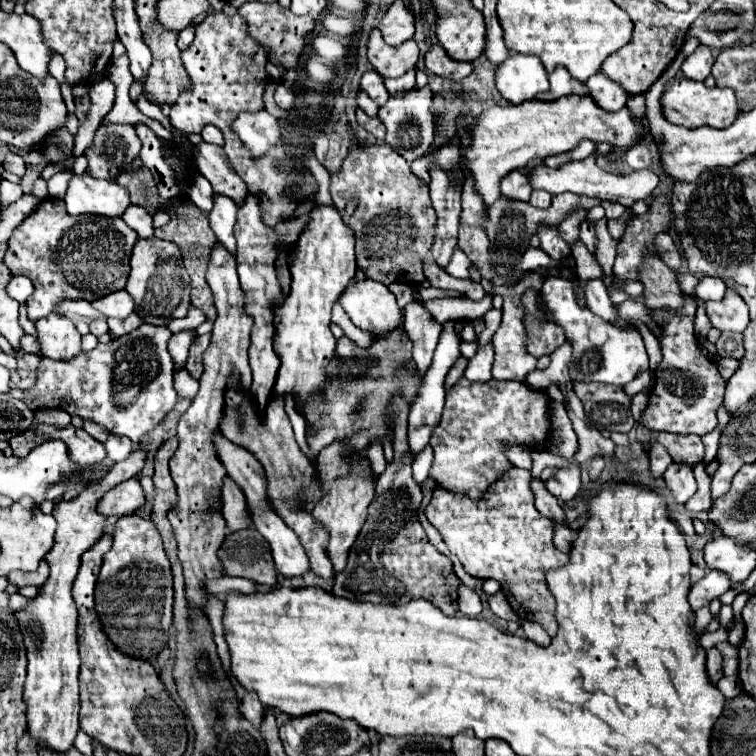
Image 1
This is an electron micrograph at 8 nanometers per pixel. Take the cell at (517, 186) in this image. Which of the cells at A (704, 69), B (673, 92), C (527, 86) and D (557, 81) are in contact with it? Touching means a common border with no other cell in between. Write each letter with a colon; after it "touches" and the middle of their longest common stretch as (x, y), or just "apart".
A: apart
B: apart
C: apart
D: apart

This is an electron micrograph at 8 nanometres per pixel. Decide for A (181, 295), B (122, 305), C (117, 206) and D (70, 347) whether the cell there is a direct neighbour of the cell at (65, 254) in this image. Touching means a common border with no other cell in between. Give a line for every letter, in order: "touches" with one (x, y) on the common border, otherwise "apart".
A: touches (129, 263)
B: touches (107, 294)
C: touches (87, 214)
D: touches (46, 314)

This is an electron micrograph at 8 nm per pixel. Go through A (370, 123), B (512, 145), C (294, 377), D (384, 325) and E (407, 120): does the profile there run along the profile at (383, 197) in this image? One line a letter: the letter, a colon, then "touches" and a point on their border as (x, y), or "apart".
A: touches (376, 139)
B: touches (416, 175)
C: touches (351, 229)
D: touches (377, 281)
E: touches (396, 151)

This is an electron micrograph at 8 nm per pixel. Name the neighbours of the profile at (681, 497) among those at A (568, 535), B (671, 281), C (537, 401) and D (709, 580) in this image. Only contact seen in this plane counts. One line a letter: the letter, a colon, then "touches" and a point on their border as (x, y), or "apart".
A: apart
B: apart
C: apart
D: apart

